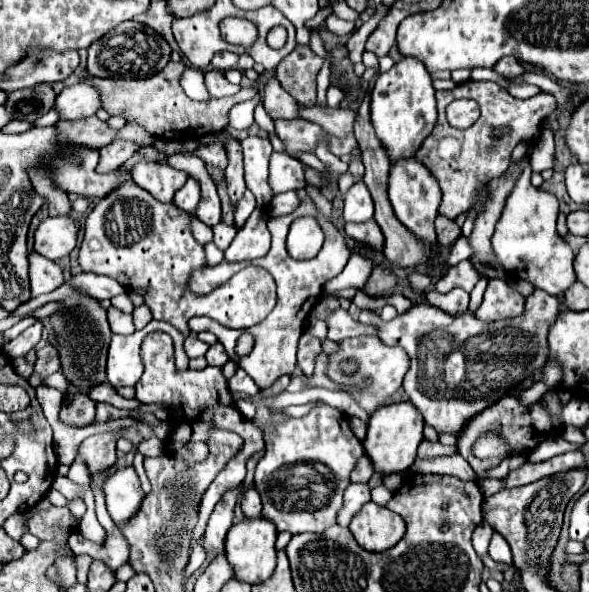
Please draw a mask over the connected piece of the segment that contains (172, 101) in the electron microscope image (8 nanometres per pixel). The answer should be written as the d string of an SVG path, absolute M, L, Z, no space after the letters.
M170 60L158 75L152 75L150 79L98 79L98 77L88 77L94 87L100 89L102 93L102 107L110 115L126 115L128 121L136 121L144 125L148 133L152 133L158 139L164 141L190 141L190 139L200 139L210 133L224 131L228 127L228 111L232 105L254 99L258 93L256 89L240 89L236 95L222 97L222 99L208 99L208 101L194 101L190 99L178 79L186 69L184 61L174 62Z

